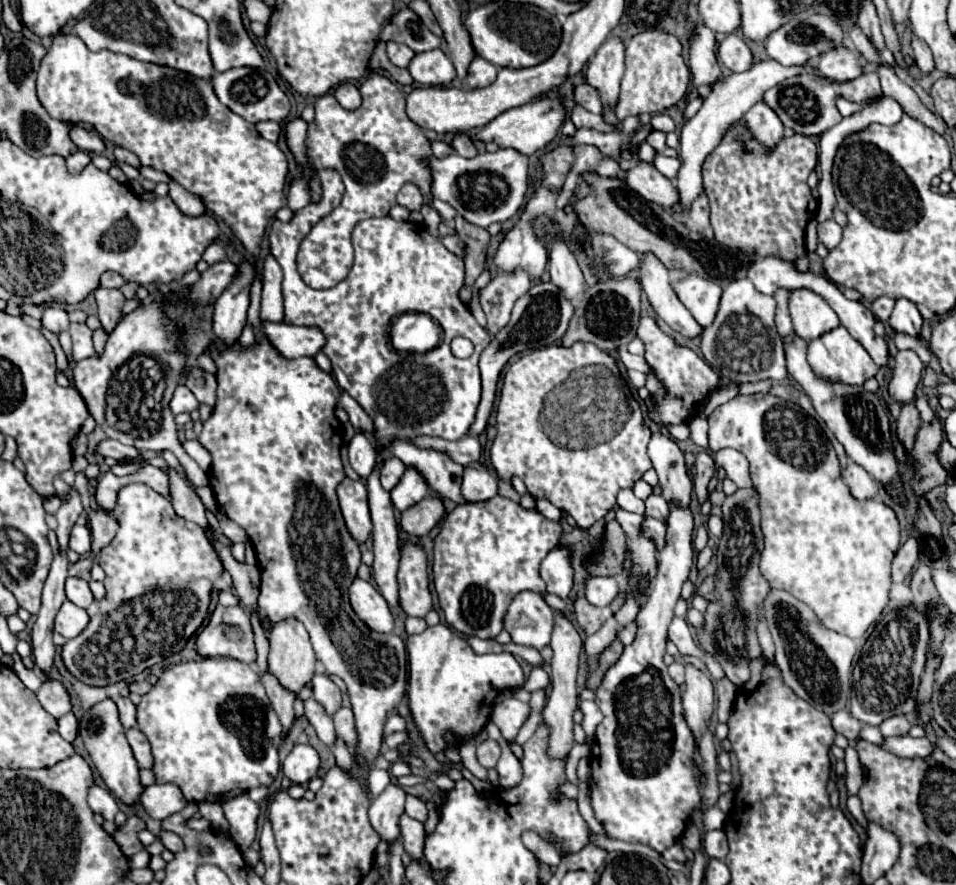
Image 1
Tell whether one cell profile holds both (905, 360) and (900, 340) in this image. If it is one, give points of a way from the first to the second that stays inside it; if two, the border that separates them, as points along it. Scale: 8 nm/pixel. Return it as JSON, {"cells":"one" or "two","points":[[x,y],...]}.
{"cells":"two","points":[[893,349],[914,351],[922,359],[922,362],[924,364]]}

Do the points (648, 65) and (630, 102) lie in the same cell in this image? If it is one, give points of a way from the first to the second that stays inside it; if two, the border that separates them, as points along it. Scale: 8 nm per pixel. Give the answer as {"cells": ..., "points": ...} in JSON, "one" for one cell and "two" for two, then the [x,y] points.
{"cells":"one","points":[[639,100]]}

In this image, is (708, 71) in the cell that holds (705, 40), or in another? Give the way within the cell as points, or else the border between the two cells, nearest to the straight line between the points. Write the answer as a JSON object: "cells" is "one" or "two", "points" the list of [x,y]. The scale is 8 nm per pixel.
{"cells":"one","points":[[702,56]]}

